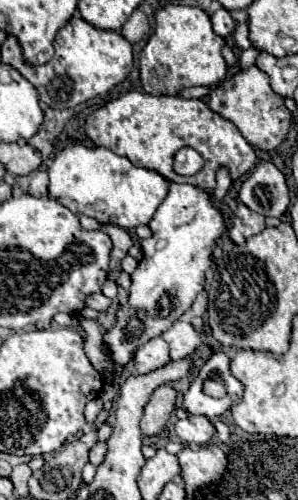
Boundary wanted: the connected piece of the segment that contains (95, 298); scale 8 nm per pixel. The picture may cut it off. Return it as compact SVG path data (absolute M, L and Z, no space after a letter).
M93 293L93 295L87 295L85 299L85 307L97 309L97 311L107 311L109 305L111 305L111 299L107 299L103 293Z

